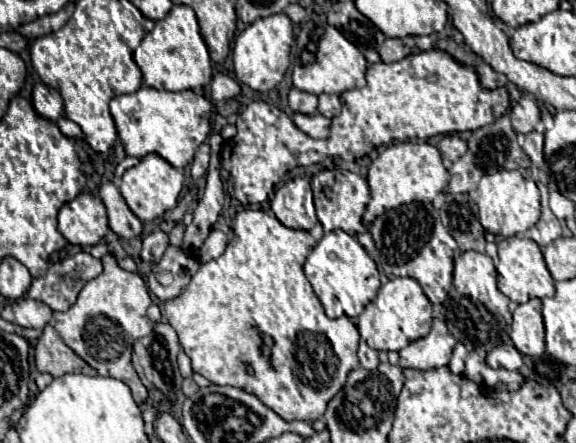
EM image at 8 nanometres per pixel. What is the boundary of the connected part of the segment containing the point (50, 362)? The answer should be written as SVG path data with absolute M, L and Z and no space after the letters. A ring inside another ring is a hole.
M46 324L46 328L42 330L42 336L38 338L36 344L36 368L40 372L48 372L54 378L76 372L76 374L86 374L86 376L94 376L96 370L90 368L80 356L74 354L74 350L70 350L62 338L58 336L58 332Z

